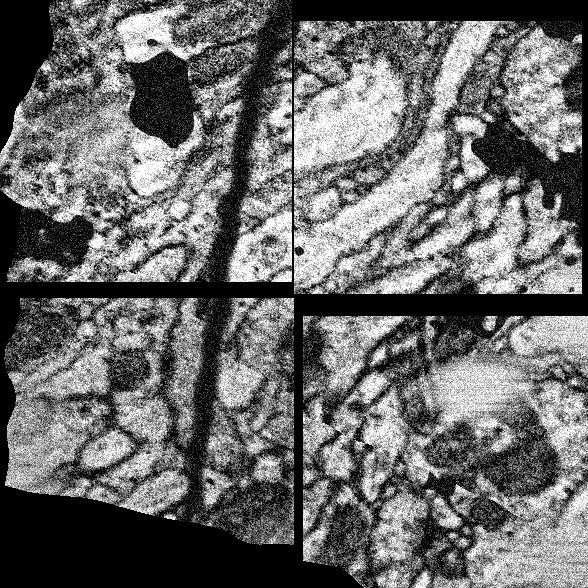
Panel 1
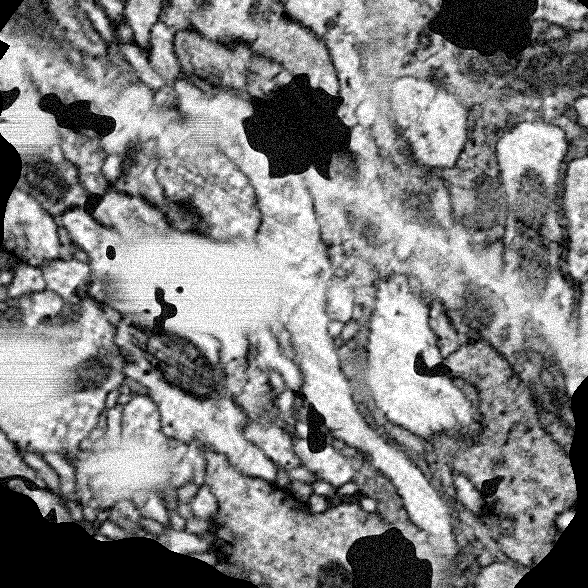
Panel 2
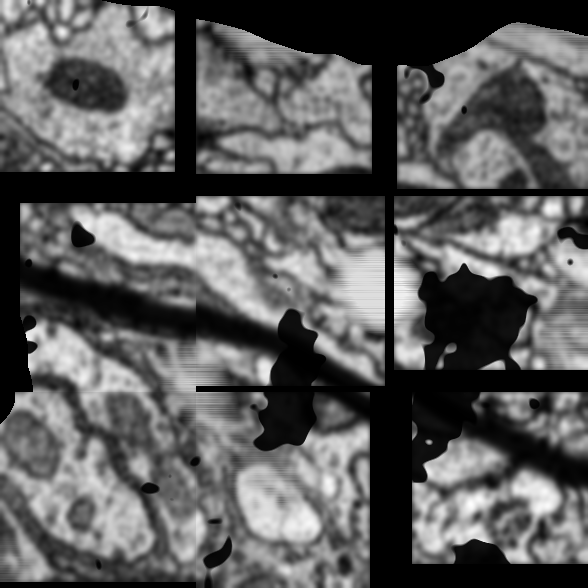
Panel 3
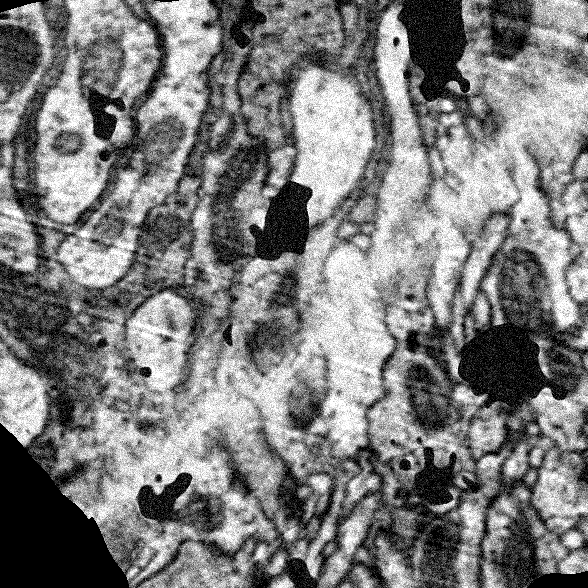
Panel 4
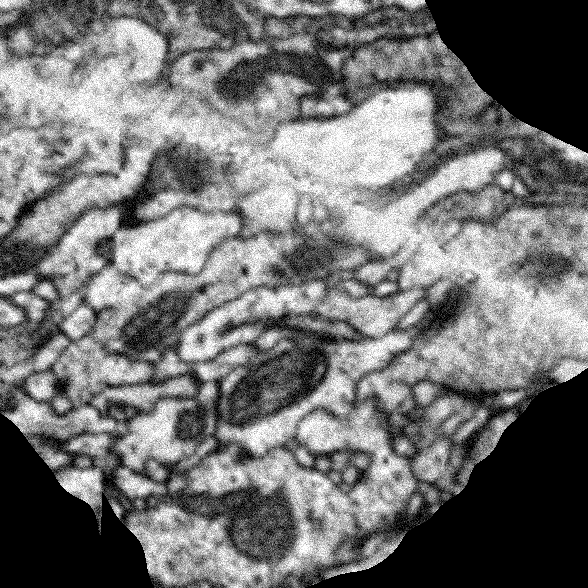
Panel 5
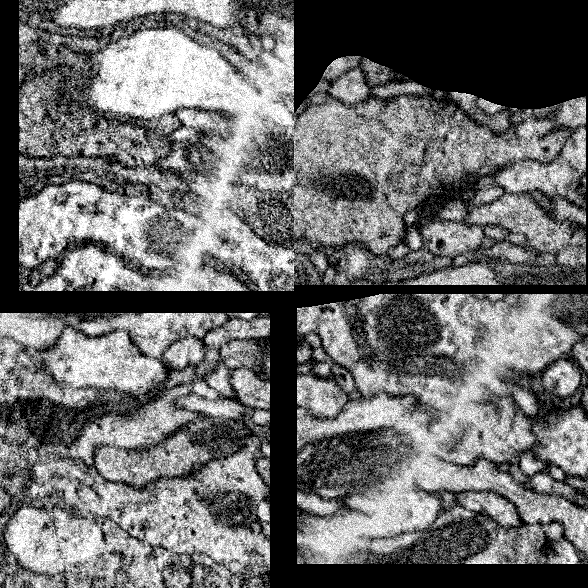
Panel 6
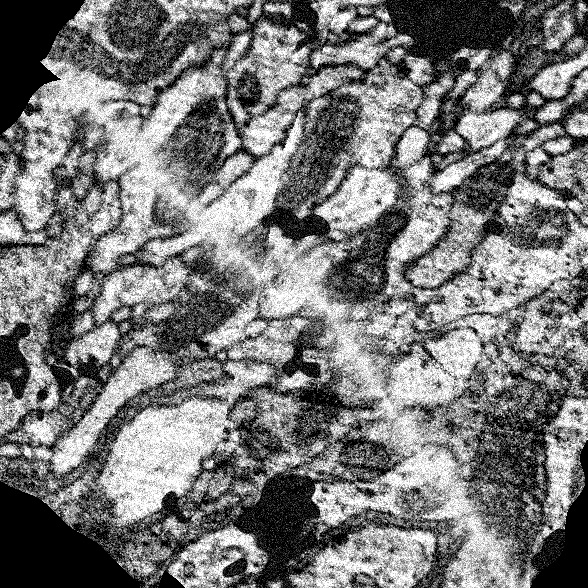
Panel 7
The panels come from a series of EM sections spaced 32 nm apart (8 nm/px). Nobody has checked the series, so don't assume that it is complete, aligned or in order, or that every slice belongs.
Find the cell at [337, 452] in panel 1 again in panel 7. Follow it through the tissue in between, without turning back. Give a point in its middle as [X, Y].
[325, 79]

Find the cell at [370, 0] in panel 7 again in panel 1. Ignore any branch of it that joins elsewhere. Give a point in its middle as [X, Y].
[401, 526]

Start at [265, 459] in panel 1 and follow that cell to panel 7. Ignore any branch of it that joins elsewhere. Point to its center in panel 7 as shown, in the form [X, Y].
[417, 66]

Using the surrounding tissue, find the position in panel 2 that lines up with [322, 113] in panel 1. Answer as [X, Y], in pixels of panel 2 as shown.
[418, 337]

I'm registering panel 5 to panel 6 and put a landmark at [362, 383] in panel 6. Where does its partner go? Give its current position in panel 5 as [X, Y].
[286, 464]

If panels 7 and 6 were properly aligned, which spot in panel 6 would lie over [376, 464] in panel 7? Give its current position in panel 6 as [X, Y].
[279, 230]

